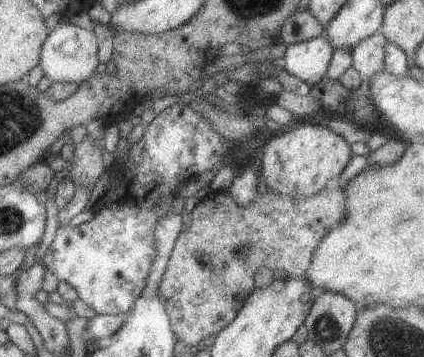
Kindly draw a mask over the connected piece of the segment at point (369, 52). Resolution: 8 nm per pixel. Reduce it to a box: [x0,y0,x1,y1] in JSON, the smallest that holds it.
[353,31,387,79]

